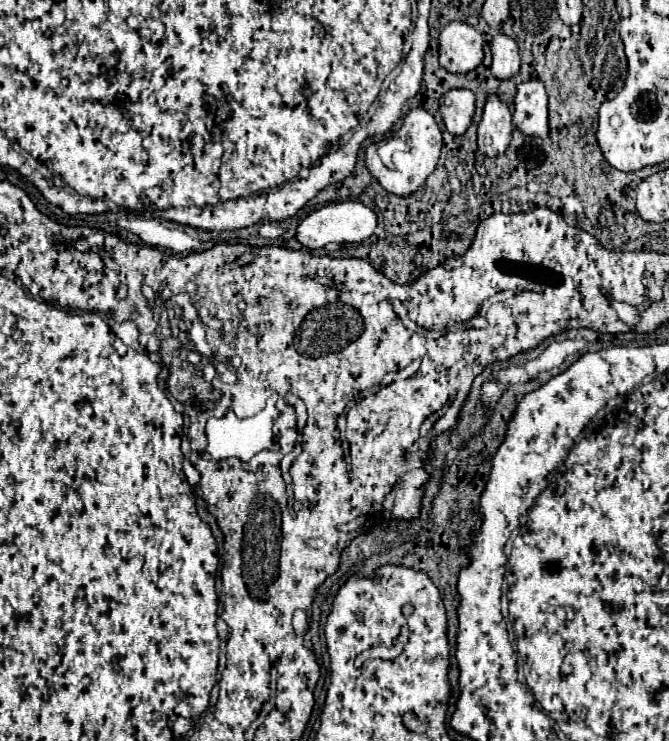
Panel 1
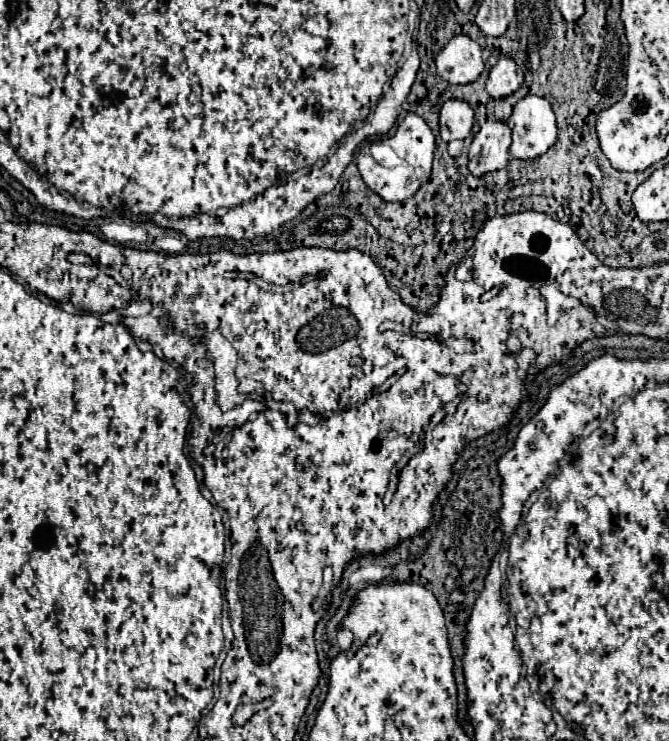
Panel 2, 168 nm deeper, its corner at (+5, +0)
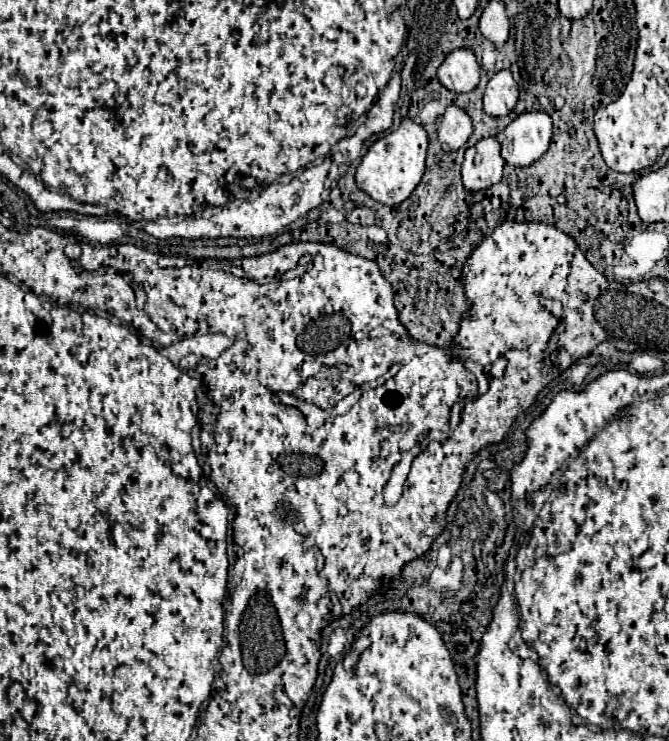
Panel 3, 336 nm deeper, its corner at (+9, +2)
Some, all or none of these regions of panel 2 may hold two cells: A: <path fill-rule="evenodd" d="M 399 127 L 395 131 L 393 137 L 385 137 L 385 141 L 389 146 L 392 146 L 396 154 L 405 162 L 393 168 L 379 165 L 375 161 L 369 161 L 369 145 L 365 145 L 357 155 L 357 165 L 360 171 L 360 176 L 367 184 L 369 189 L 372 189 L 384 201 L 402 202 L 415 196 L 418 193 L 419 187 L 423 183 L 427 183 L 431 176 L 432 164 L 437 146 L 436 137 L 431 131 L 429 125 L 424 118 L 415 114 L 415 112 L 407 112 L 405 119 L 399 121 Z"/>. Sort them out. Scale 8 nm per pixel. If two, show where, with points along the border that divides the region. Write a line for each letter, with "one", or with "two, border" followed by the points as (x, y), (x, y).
A: one

